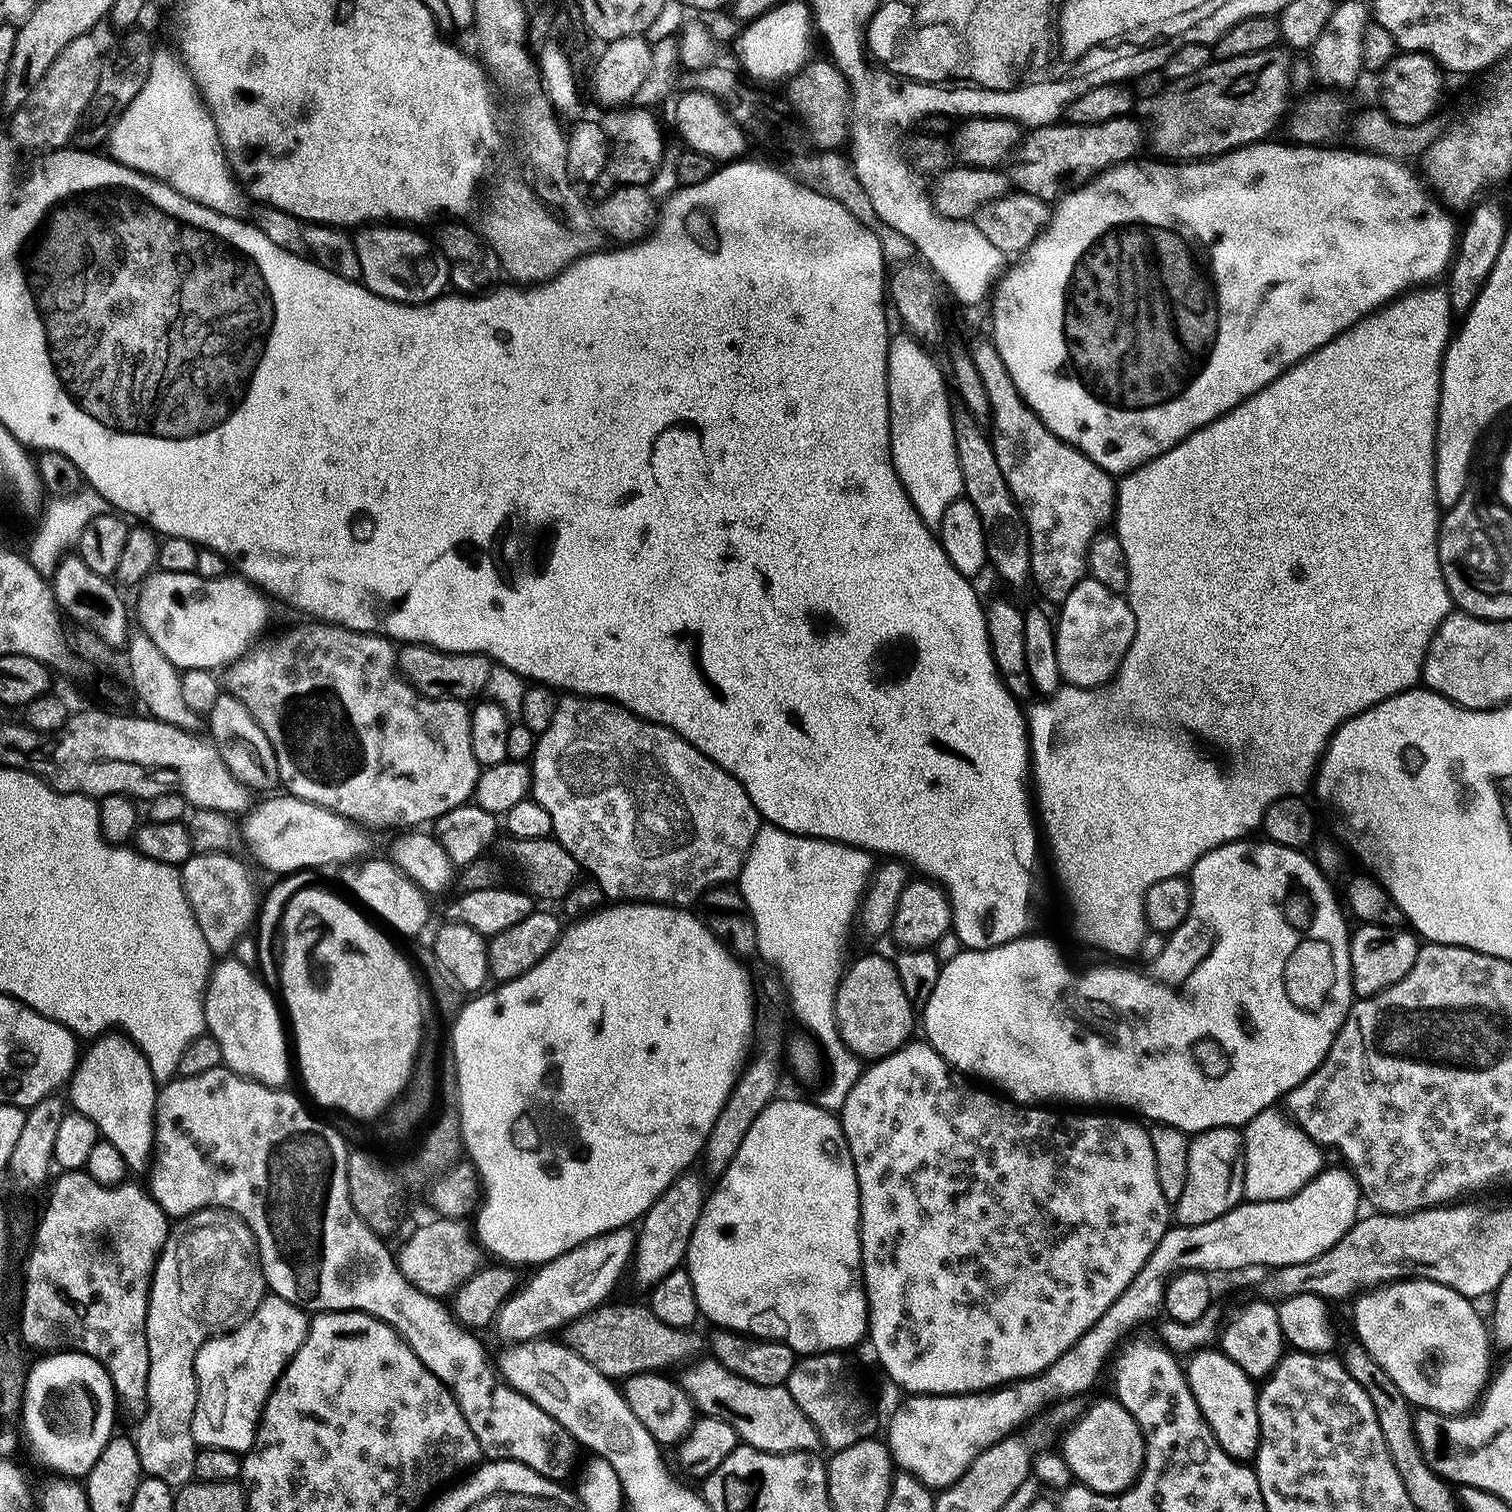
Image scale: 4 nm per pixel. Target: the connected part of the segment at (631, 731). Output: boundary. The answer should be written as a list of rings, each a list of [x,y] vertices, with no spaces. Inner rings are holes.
[[[564,694],[557,699],[550,726],[546,726],[546,730],[536,737],[536,748],[530,757],[530,767],[532,770],[530,796],[549,812],[552,836],[579,862],[581,869],[596,882],[605,897],[612,902],[695,905],[708,889],[731,885],[739,877],[740,868],[750,854],[750,846],[762,827],[760,812],[754,806],[754,802],[750,802],[750,794],[738,782],[738,778],[734,778],[725,768],[706,758],[702,750],[686,742],[686,738],[682,738],[674,730],[643,720],[621,704],[616,704],[613,700],[604,700],[600,696]]]

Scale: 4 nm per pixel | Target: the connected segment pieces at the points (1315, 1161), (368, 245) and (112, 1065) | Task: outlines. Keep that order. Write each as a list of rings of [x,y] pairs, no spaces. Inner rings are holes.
[[[1275,1107],[1267,1108],[1265,1112],[1259,1112],[1250,1123],[1242,1129],[1244,1137],[1244,1200],[1281,1200],[1290,1198],[1302,1190],[1325,1167],[1325,1153],[1319,1144],[1315,1144],[1297,1124],[1283,1111],[1276,1112]]]
[[[380,222],[375,226],[363,229],[361,236],[355,239],[360,263],[360,280],[374,294],[387,300],[402,302],[403,304],[428,304],[445,295],[449,287],[448,259],[444,257],[444,250],[435,239],[431,240],[424,232],[419,232],[416,226],[405,226],[400,222]]]
[[[113,1030],[91,1041],[72,1072],[66,1093],[73,1111],[90,1118],[101,1137],[121,1151],[131,1173],[145,1173],[155,1151],[155,1114],[159,1096],[158,1081],[135,1043]]]

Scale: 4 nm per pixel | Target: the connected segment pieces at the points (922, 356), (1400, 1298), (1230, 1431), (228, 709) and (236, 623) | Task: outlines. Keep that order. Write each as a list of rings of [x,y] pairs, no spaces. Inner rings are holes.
[[[893,335],[888,342],[888,433],[892,465],[922,522],[939,526],[946,506],[964,495],[962,470],[958,470],[958,454],[954,450],[954,410],[948,406],[950,388],[945,373],[943,376],[939,366],[928,357],[929,349],[911,335],[903,335]]]
[[[1409,1278],[1365,1290],[1354,1303],[1355,1339],[1390,1376],[1409,1404],[1438,1406],[1444,1414],[1464,1414],[1480,1403],[1494,1368],[1494,1345],[1485,1317],[1480,1317],[1469,1297],[1433,1280]]]
[[[1219,1350],[1193,1352],[1187,1360],[1188,1385],[1198,1402],[1198,1410],[1206,1418],[1218,1446],[1222,1446],[1222,1450],[1226,1450],[1230,1458],[1241,1462],[1251,1461],[1255,1457],[1256,1448],[1260,1445],[1257,1385]]]
[[[226,690],[221,691],[218,702],[214,702],[214,710],[206,714],[206,732],[216,745],[218,754],[222,754],[230,774],[234,774],[234,778],[238,778],[238,782],[245,784],[249,790],[268,794],[275,789],[272,787],[280,784],[278,758],[274,758],[274,746],[270,746],[270,738],[262,734],[262,726],[258,726],[254,714],[250,714],[250,710]]]
[[[156,570],[139,585],[136,594],[134,620],[135,623],[136,620],[140,623],[137,624],[139,631],[146,633],[162,654],[179,670],[223,669],[249,651],[252,645],[261,639],[265,631],[263,628],[268,624],[269,597],[239,574],[229,574],[222,578],[202,578],[196,575],[195,571],[174,573]]]

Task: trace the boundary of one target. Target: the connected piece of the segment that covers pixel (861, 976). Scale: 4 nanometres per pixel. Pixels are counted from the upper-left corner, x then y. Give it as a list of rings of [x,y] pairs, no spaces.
[[[860,956],[847,965],[840,977],[840,985],[836,987],[836,1021],[842,1042],[854,1055],[864,1062],[875,1062],[884,1056],[894,1054],[913,1039],[912,1012],[914,1005],[906,998],[906,990],[902,990],[902,978],[898,978],[898,970],[891,959],[884,956]]]

